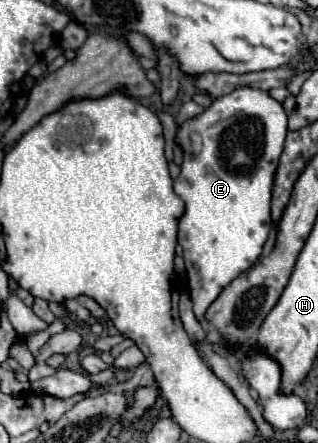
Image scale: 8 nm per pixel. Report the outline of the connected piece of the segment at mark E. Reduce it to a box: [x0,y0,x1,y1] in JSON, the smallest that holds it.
[173,87,287,321]

